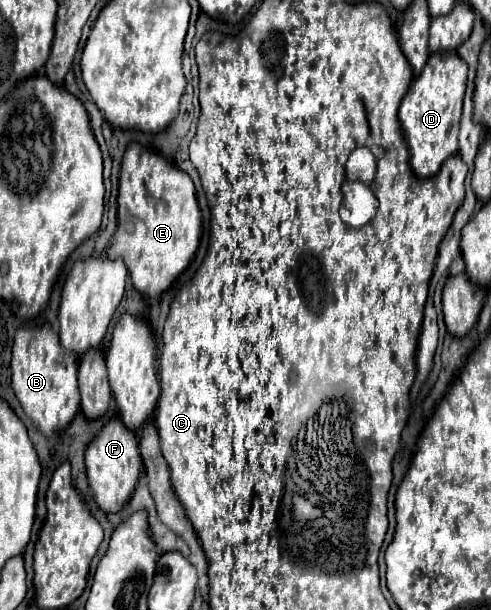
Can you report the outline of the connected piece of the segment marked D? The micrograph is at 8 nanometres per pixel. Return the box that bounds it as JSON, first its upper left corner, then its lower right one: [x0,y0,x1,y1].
[400,52,466,176]

